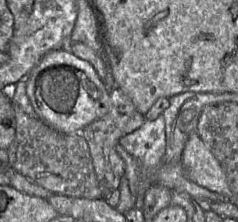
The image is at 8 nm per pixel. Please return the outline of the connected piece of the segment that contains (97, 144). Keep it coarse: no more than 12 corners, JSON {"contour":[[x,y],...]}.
{"contour":[[118,87],[108,113],[80,133],[105,199],[119,189],[119,140],[146,118]]}

